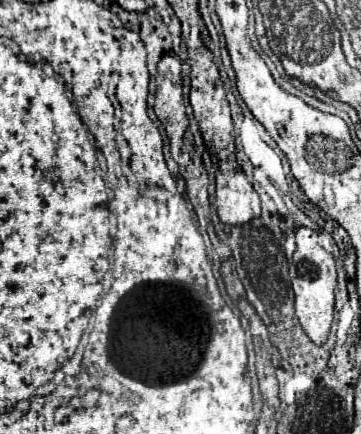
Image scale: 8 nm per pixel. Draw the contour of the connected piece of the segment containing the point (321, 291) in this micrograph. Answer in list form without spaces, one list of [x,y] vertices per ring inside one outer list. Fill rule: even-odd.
[[[308,227],[296,231],[296,251],[292,255],[296,265],[298,279],[292,279],[292,289],[296,295],[296,313],[304,333],[316,343],[322,345],[328,339],[330,325],[334,319],[334,289],[336,289],[336,261],[326,253],[318,243],[318,233]]]

